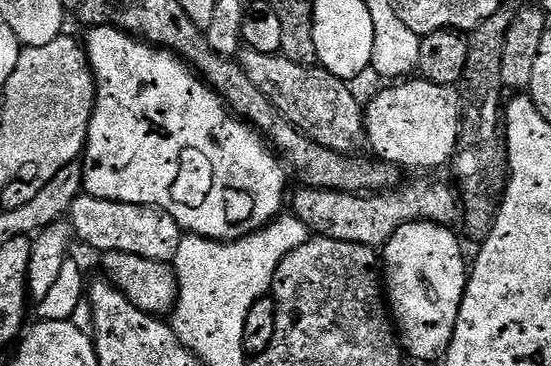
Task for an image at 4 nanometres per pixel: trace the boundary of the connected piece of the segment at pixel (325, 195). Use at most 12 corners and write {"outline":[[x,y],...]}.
{"outline":[[438,180],[381,194],[299,187],[315,237],[381,249],[417,220],[454,226],[460,196]]}

